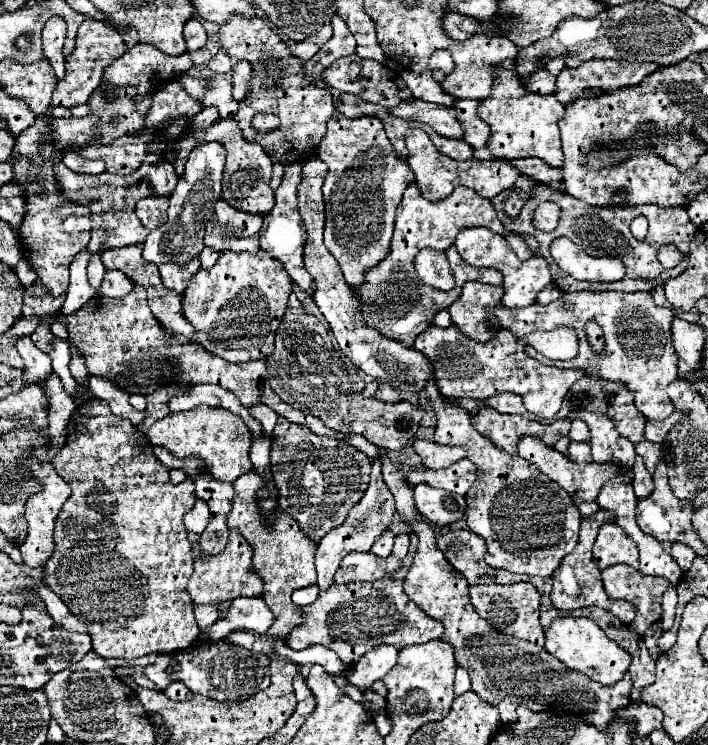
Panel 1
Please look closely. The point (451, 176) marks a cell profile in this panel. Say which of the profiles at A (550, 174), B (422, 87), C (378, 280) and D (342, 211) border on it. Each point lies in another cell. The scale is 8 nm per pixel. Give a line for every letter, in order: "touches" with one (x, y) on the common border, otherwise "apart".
A: touches (514, 167)
B: apart
C: touches (451, 193)
D: touches (410, 169)

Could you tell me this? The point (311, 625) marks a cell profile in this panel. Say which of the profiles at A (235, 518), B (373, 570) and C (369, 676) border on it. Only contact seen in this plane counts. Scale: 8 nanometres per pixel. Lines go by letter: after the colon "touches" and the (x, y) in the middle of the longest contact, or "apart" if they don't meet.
A: touches (297, 625)
B: touches (381, 577)
C: touches (371, 648)

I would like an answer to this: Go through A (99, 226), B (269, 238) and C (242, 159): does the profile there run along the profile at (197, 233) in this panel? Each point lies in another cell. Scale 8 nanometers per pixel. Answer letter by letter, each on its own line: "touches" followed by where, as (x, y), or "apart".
A: touches (175, 187)
B: apart
C: touches (199, 145)

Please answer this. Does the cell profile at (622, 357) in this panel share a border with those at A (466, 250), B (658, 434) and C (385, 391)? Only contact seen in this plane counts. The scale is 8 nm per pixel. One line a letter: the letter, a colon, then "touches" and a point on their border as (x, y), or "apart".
A: touches (517, 308)
B: touches (660, 420)
C: apart

